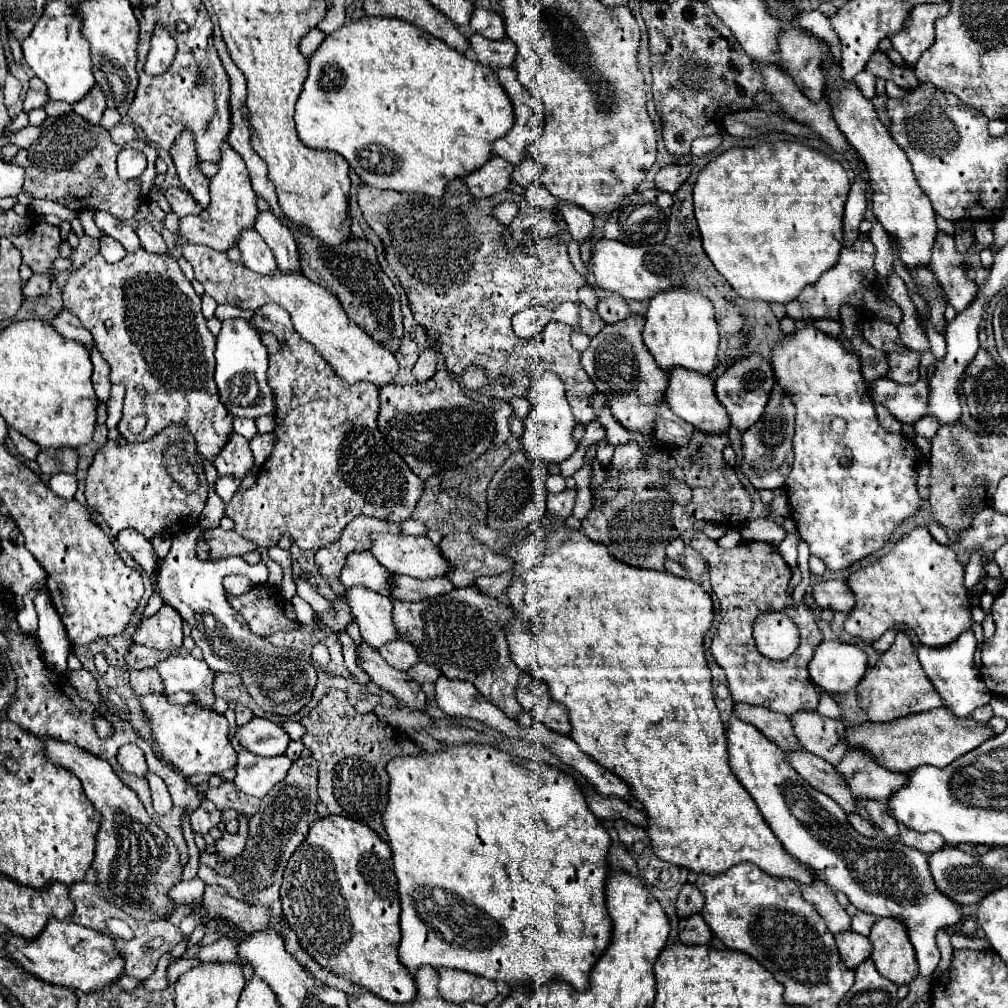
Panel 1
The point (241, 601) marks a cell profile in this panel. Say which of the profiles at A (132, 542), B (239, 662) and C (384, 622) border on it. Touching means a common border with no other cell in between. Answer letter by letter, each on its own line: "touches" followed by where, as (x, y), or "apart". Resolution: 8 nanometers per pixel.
A: apart
B: touches (243, 618)
C: apart

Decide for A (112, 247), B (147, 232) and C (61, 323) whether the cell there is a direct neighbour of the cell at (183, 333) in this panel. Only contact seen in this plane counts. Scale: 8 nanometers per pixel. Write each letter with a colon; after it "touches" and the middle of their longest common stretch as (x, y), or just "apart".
A: touches (111, 262)
B: touches (153, 252)
C: touches (81, 323)

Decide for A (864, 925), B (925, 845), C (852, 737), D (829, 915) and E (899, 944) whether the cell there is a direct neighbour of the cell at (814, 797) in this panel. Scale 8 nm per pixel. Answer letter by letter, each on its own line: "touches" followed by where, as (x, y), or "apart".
A: touches (866, 912)
B: touches (911, 846)
C: apart
D: touches (824, 882)
E: touches (907, 935)

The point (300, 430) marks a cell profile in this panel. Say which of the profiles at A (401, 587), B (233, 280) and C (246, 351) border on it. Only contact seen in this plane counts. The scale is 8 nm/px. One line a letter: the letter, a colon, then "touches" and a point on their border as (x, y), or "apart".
A: apart
B: touches (315, 347)
C: touches (269, 386)

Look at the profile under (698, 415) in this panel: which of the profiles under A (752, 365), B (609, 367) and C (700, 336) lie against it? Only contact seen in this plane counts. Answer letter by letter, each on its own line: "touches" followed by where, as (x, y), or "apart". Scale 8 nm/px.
A: touches (721, 403)
B: touches (667, 385)
C: touches (689, 369)

